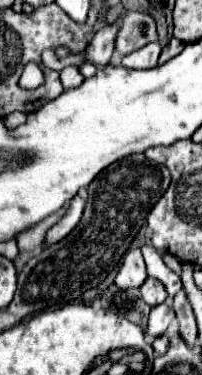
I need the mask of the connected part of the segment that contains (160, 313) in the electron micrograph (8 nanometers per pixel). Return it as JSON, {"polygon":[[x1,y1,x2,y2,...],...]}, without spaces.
{"polygon":[[168,302,154,306,152,312,150,312,146,334,154,336,154,338,162,336,168,330,168,326,172,324,172,320,174,320,174,310,172,310,172,306]]}

